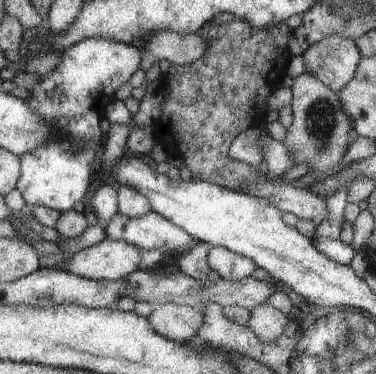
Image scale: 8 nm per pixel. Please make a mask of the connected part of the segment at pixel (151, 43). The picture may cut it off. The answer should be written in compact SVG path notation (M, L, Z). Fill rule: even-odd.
M159 30L149 37L140 50L143 57L140 69L145 73L161 60L184 65L195 62L208 51L209 43L201 34L179 34L171 30Z

